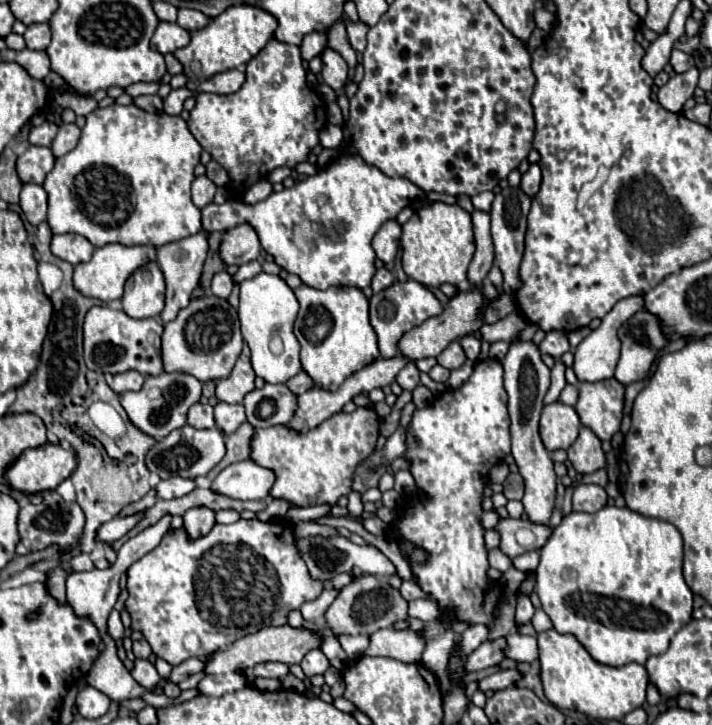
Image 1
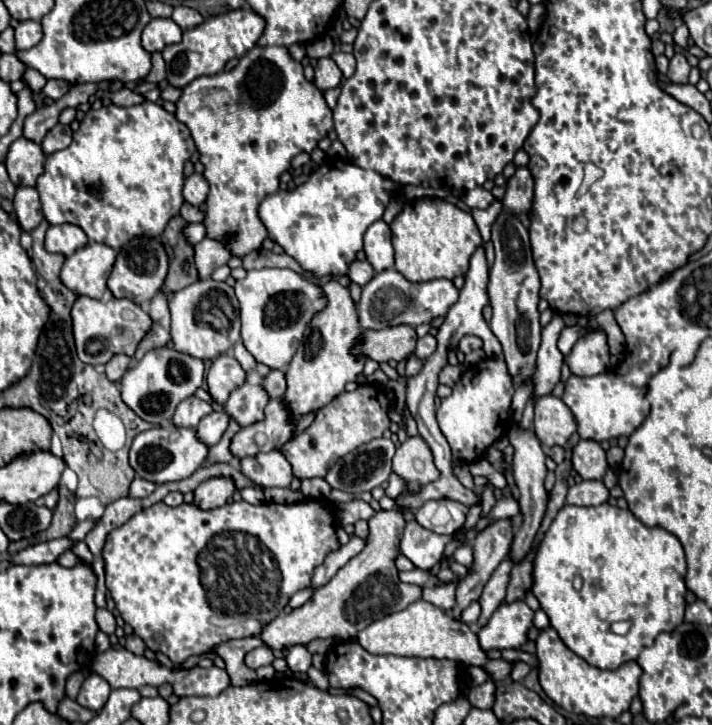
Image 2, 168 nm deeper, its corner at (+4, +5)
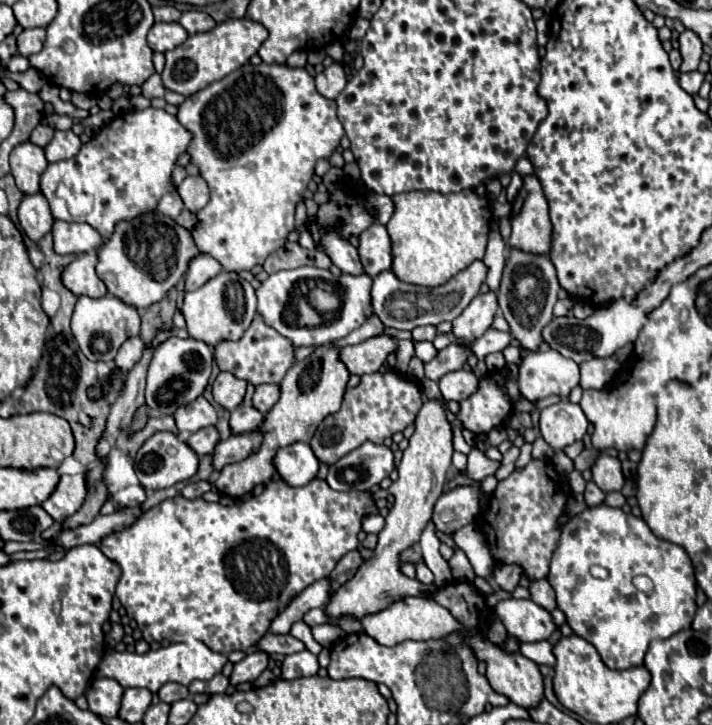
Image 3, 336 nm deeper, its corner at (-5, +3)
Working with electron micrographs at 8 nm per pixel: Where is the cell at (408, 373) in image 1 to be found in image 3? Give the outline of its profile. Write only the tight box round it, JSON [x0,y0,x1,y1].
[424,343,470,381]

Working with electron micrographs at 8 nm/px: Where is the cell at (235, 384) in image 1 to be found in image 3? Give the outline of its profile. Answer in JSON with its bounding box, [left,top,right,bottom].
[212,371,246,411]

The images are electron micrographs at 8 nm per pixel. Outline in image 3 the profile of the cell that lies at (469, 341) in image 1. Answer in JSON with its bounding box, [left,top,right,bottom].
[472,327,512,375]

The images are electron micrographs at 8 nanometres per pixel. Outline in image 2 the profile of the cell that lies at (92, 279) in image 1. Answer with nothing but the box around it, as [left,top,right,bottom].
[61,241,115,299]

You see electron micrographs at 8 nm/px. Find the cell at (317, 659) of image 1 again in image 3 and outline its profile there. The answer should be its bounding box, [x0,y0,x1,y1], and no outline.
[282,651,318,679]

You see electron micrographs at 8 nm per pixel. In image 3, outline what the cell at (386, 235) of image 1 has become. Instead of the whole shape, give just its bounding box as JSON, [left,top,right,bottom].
[358,223,392,277]

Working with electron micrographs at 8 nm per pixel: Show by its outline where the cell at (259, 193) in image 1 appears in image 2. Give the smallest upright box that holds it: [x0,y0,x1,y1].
[193,237,231,279]

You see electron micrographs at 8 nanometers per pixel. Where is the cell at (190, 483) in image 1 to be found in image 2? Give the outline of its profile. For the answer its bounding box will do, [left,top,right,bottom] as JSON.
[129,477,157,499]

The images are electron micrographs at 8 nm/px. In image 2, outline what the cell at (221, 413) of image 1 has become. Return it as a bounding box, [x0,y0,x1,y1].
[195,413,229,447]

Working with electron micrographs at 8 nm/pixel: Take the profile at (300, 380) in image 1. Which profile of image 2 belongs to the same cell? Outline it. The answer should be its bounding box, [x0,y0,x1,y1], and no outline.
[261,369,285,399]

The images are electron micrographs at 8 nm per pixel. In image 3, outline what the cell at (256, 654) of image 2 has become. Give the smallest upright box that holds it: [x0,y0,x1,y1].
[230,651,268,685]

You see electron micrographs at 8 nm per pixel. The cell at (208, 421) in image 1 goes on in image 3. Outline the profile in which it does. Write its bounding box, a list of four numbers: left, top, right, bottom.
[174,395,216,433]

